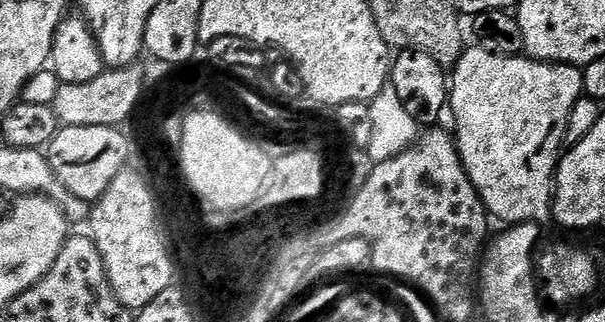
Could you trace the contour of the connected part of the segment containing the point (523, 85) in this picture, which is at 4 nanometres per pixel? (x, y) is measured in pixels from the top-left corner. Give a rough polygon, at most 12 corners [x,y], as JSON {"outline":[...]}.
{"outline":[[466,49],[447,106],[501,224],[545,224],[580,66]]}

